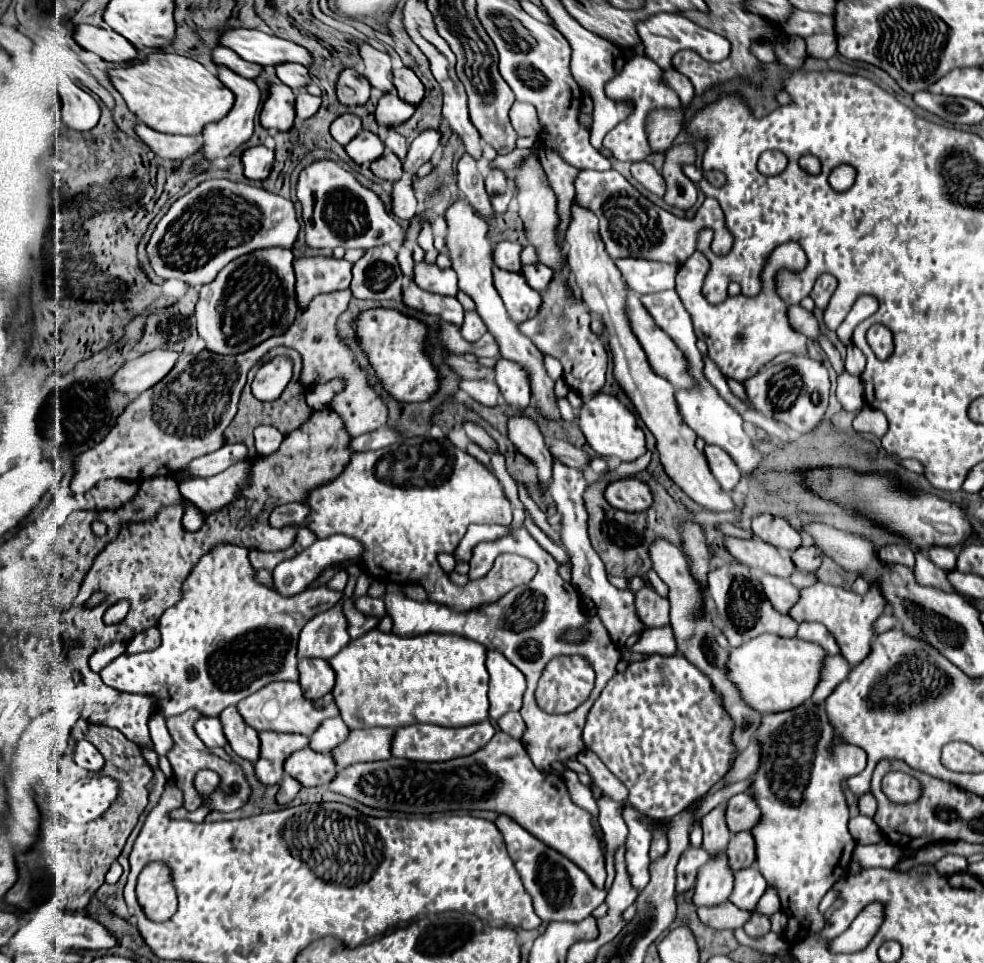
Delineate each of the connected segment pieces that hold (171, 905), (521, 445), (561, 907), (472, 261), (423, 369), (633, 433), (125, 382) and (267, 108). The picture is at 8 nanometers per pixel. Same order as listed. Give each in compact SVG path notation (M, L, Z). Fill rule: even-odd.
M156 862L146 866L138 876L136 898L146 918L154 922L166 922L168 918L172 918L178 900L176 900L176 890L172 888L170 870Z
M522 410L508 418L508 438L524 456L528 456L538 466L540 484L546 488L552 476L552 456L546 448L538 424Z
M500 814L494 822L498 830L504 834L506 850L510 858L516 864L516 870L522 876L524 888L532 896L532 904L536 914L544 922L580 922L588 918L592 911L605 902L608 891L605 888L598 889L590 882L590 878L566 856L552 850L550 846L542 844L538 838L534 838L530 832L526 832L518 822L512 818Z
M458 198L454 200L446 212L444 212L444 220L448 226L448 234L446 234L446 248L448 248L448 256L452 260L452 270L458 274L458 288L462 292L466 292L474 304L476 304L476 312L482 318L482 322L486 324L488 332L494 336L494 340L498 342L500 354L508 360L514 360L518 364L522 364L522 368L528 370L530 374L530 384L532 384L532 394L538 400L538 410L546 416L546 418L560 418L558 406L554 402L554 380L546 374L544 364L542 364L542 352L532 344L532 340L528 336L524 336L518 328L518 324L508 316L504 302L498 294L498 290L494 288L492 282L492 244L488 240L488 224L484 218L480 218L474 208L464 200Z
M374 308L362 312L354 320L354 328L358 330L360 344L368 354L372 366L376 368L384 388L396 398L404 402L422 402L428 400L438 390L438 372L426 354L426 334L428 328L396 310Z
M610 394L592 396L582 404L578 418L580 418L580 430L586 442L600 456L616 456L622 462L632 462L642 454L646 454L646 438L642 428L636 424L636 416L616 396L610 396Z
M172 350L146 352L144 356L126 362L110 378L110 386L114 388L114 392L122 392L126 398L132 400L138 396L138 392L144 392L156 382L160 382L176 364L176 360L178 354Z
M278 80L270 82L268 98L262 104L260 122L272 132L290 130L294 122L294 90Z

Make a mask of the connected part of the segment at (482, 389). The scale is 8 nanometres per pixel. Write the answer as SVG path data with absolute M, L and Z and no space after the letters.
M460 380L460 390L484 406L496 406L500 400L500 390L494 380Z

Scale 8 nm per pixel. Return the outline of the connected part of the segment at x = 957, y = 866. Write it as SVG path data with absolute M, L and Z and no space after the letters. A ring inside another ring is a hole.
M944 856L944 858L940 858L936 864L934 864L936 868L938 868L938 872L940 874L954 874L954 872L964 872L966 870L966 866L968 866L968 862L966 862L966 858L962 858L962 856Z

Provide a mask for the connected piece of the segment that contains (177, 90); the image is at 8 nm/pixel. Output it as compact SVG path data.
M154 52L146 60L137 62L108 70L108 78L110 78L112 86L122 94L130 112L140 122L154 128L156 132L198 136L208 122L214 122L214 120L220 120L222 116L226 116L226 112L230 112L230 108L234 104L234 94L228 88L224 88L220 84L220 80L206 66L202 66L196 60L190 60L190 58L184 58L178 54L170 54L170 52Z

